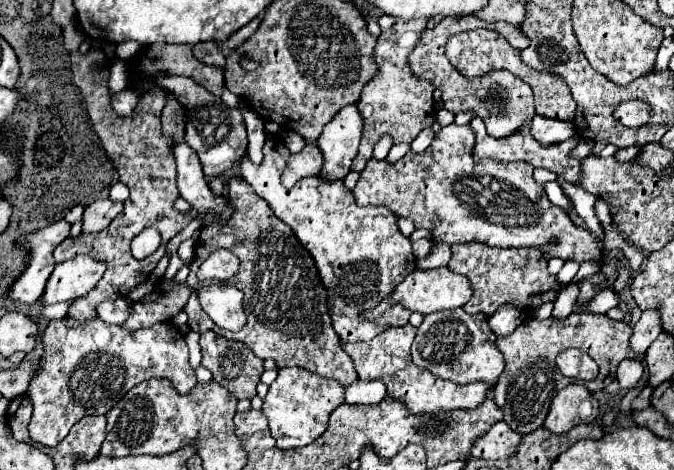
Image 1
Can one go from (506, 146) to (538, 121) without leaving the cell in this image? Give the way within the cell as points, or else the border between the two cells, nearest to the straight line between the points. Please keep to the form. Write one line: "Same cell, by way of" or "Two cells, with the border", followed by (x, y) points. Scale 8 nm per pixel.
Two cells, with the border (529, 125), (531, 135), (543, 145), (556, 145), (577, 136)

